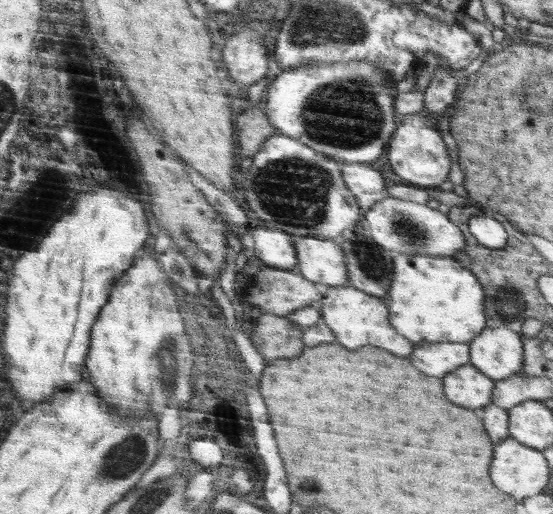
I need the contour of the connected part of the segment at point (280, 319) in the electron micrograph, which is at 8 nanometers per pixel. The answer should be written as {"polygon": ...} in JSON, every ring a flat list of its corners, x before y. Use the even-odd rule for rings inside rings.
{"polygon":[[264,313,250,339,268,364,278,358,298,357,305,348,302,335,303,328,288,316]]}

